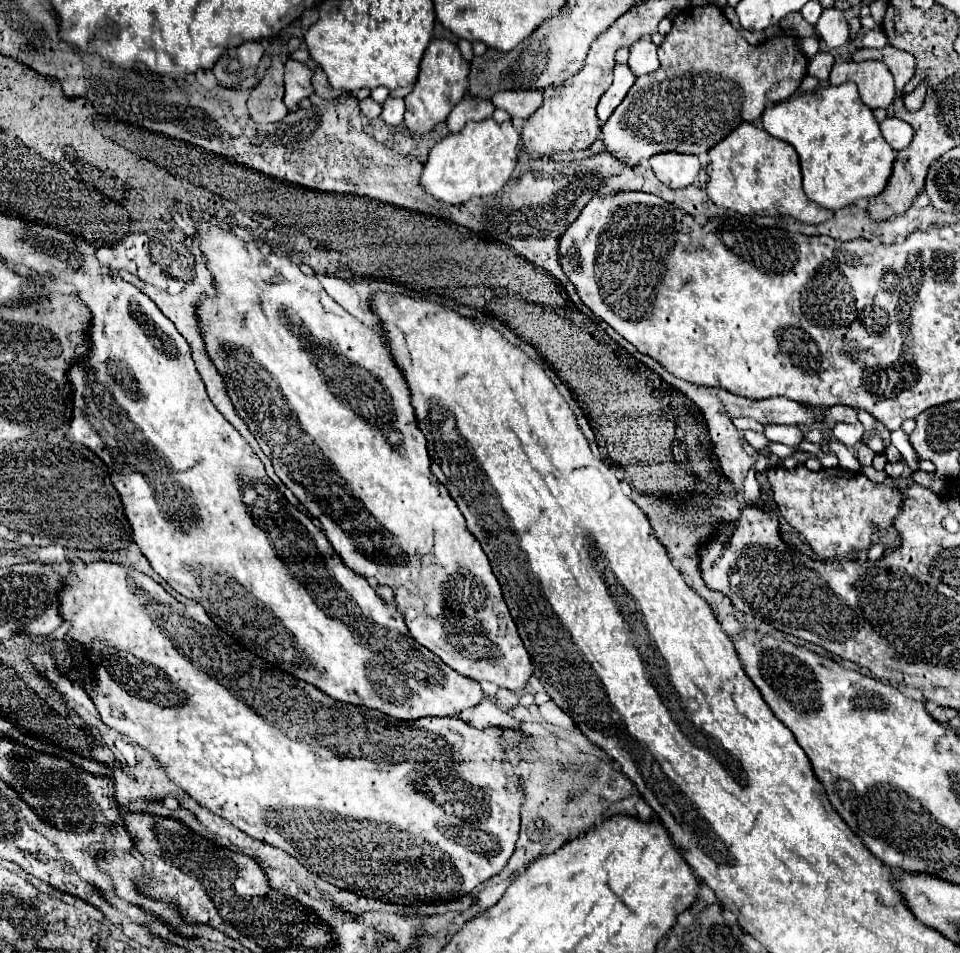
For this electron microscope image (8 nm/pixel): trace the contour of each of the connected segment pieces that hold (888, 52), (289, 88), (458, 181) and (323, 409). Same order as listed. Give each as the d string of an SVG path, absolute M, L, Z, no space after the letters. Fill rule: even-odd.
M886 46L886 48L880 48L880 50L866 50L866 48L860 48L854 56L852 56L854 62L864 62L864 60L880 60L888 66L888 70L892 72L894 76L894 84L896 84L896 98L902 98L900 94L904 92L904 86L908 84L908 80L914 76L916 72L916 60L912 54L908 52L902 52L894 46Z
M288 58L284 70L284 88L286 88L284 104L288 106L288 110L296 110L298 102L314 92L310 78L312 78L312 70L308 70L302 62Z
M494 118L482 122L470 122L462 132L448 134L428 154L422 172L422 186L436 200L446 204L464 204L474 196L488 196L498 192L514 172L518 160L520 134L512 122L498 124Z
M194 218L194 230L200 238L200 252L204 256L206 268L212 274L212 282L216 288L214 296L204 296L198 306L196 306L196 316L198 316L198 328L204 338L206 354L210 356L210 362L218 368L222 378L226 380L226 390L228 396L234 404L234 410L238 416L244 416L244 422L256 442L260 444L262 452L270 458L276 476L286 484L286 488L300 500L300 504L306 508L306 512L314 518L320 520L322 530L338 556L344 560L344 564L354 570L356 574L364 578L374 578L376 584L390 586L394 590L394 602L398 610L404 614L404 622L412 634L412 638L434 652L444 664L448 664L452 670L466 678L474 678L480 682L494 682L500 688L508 688L512 692L520 692L528 678L534 674L530 656L518 636L516 624L506 608L506 602L502 598L500 584L492 572L492 566L488 562L488 556L480 548L478 540L472 536L472 532L466 528L466 520L462 512L458 510L456 502L450 498L448 488L434 480L430 472L430 456L426 450L426 438L418 430L416 418L414 418L414 408L410 404L410 392L406 388L406 380L402 372L396 368L396 364L390 358L390 352L382 340L382 336L374 330L364 326L360 320L350 316L340 304L336 304L326 290L320 286L318 278L314 274L304 274L298 264L294 264L286 256L278 256L274 252L262 254L262 250L256 246L256 242L242 242L236 234L230 230L224 230L222 226L204 220L204 218ZM476 584L480 584L486 590L486 598L476 596Z

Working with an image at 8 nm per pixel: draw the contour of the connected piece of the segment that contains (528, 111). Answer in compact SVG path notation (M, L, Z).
M518 90L518 92L498 92L492 96L496 108L506 110L512 118L530 118L542 104L542 94L538 90Z

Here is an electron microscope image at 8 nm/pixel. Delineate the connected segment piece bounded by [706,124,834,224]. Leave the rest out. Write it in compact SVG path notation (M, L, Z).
M740 124L734 132L730 132L730 136L710 148L708 156L710 176L706 192L716 206L730 208L740 214L784 214L804 224L822 224L834 214L806 198L796 150L754 124Z

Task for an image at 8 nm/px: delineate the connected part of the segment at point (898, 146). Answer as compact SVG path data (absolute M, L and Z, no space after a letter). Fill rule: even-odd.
M886 118L884 122L880 122L880 130L884 140L894 148L894 150L902 150L912 142L912 128L910 124L898 120L898 118Z

